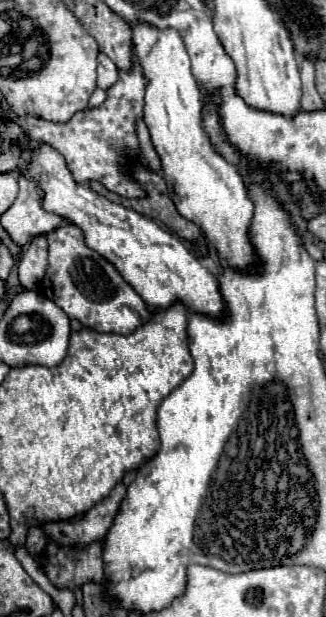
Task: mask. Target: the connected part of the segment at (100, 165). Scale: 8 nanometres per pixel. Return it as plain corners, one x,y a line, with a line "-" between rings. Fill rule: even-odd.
132,51
132,69
118,71
118,81
106,91
106,101
100,107
84,109
72,115
66,123
56,123
42,119
38,115
22,117
22,127
30,137
30,149
38,149
40,145
54,147
64,159
76,183
98,181
108,185
108,191
114,191
122,197
142,197
146,195
144,187
130,175
132,161
140,159
140,141
136,135
136,119
142,119
144,111
144,91
148,79
144,77
142,65

